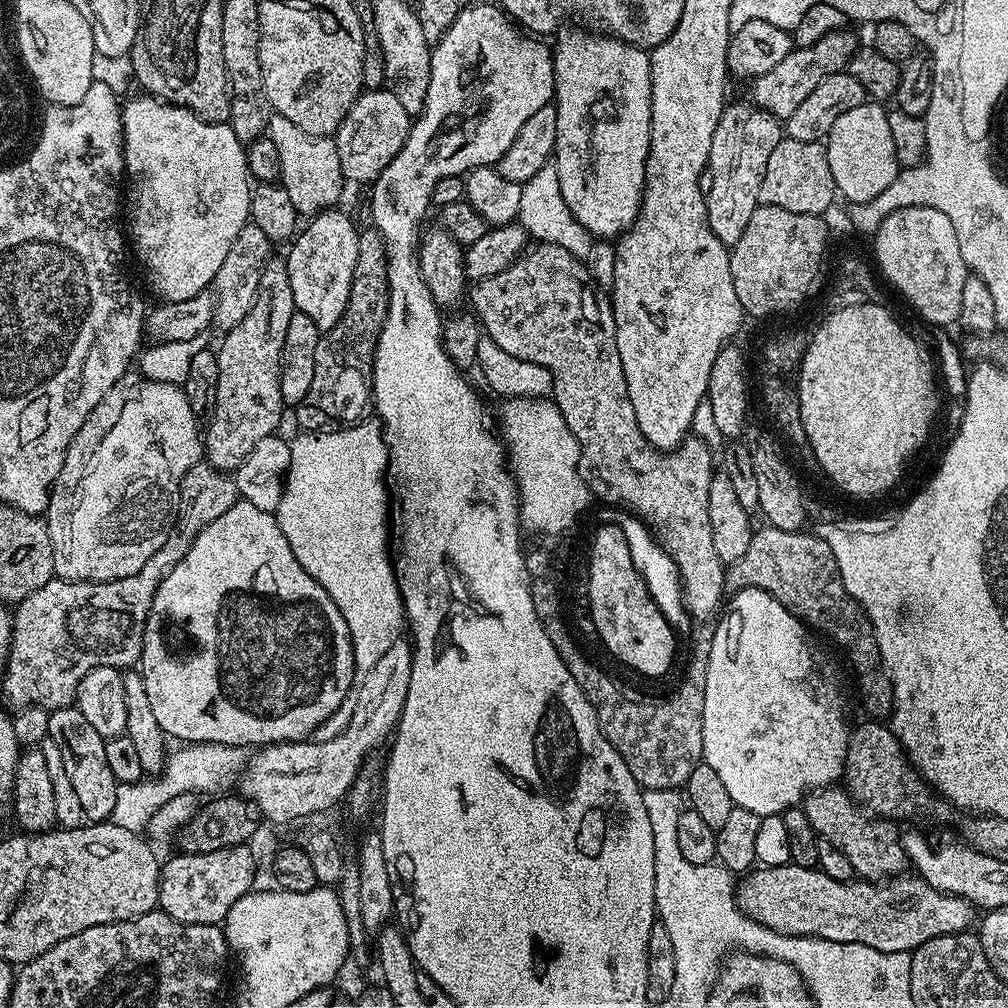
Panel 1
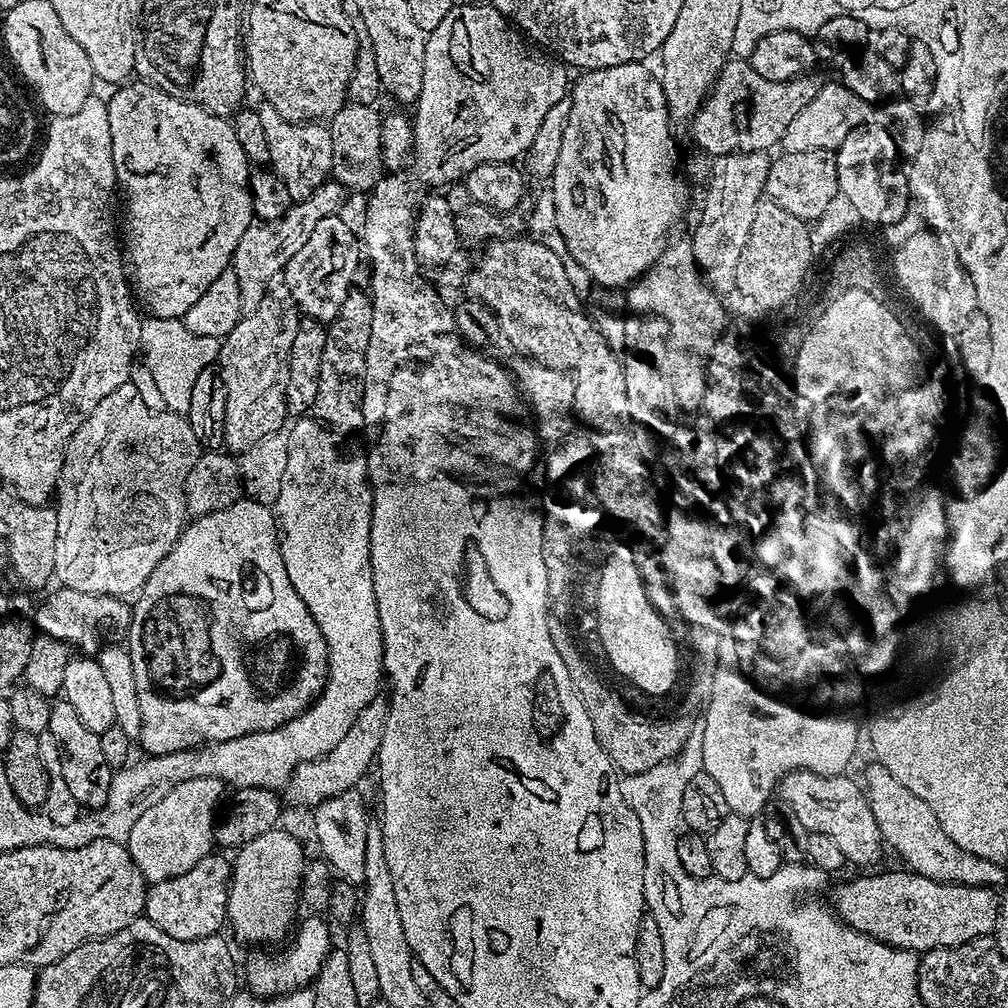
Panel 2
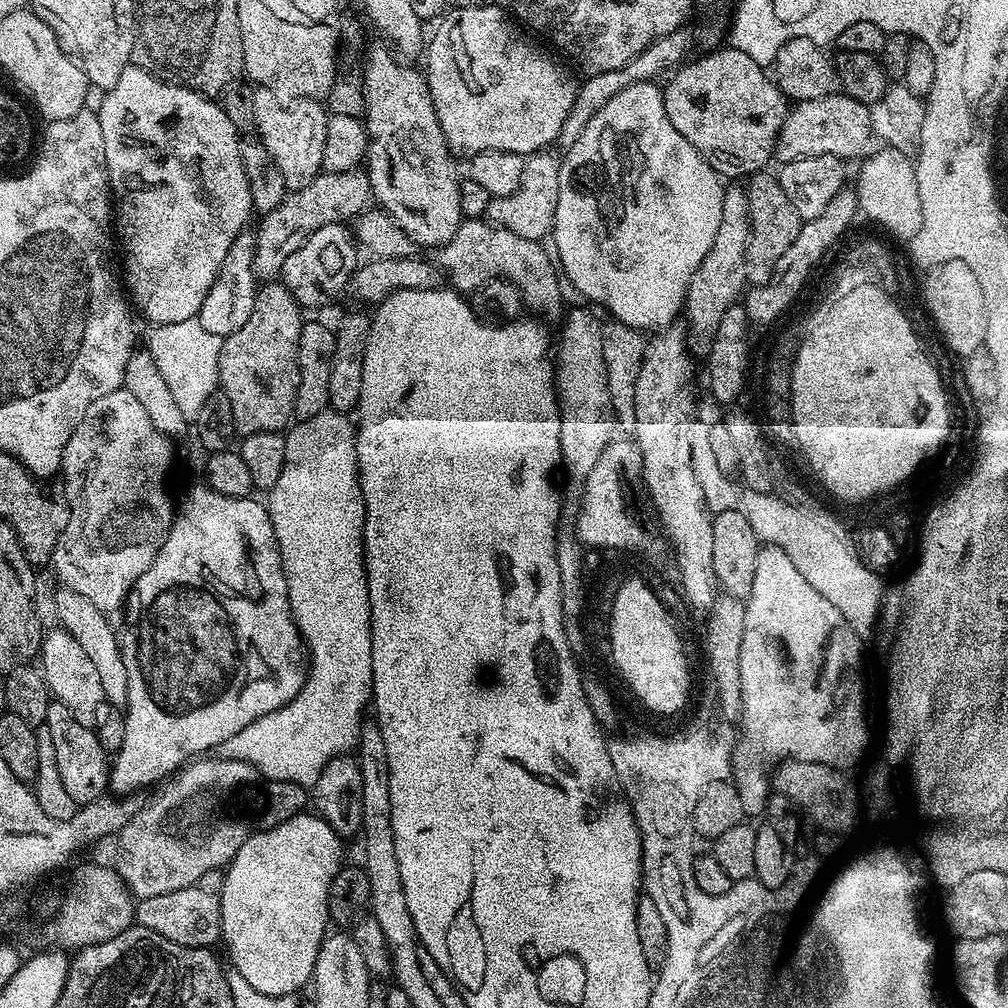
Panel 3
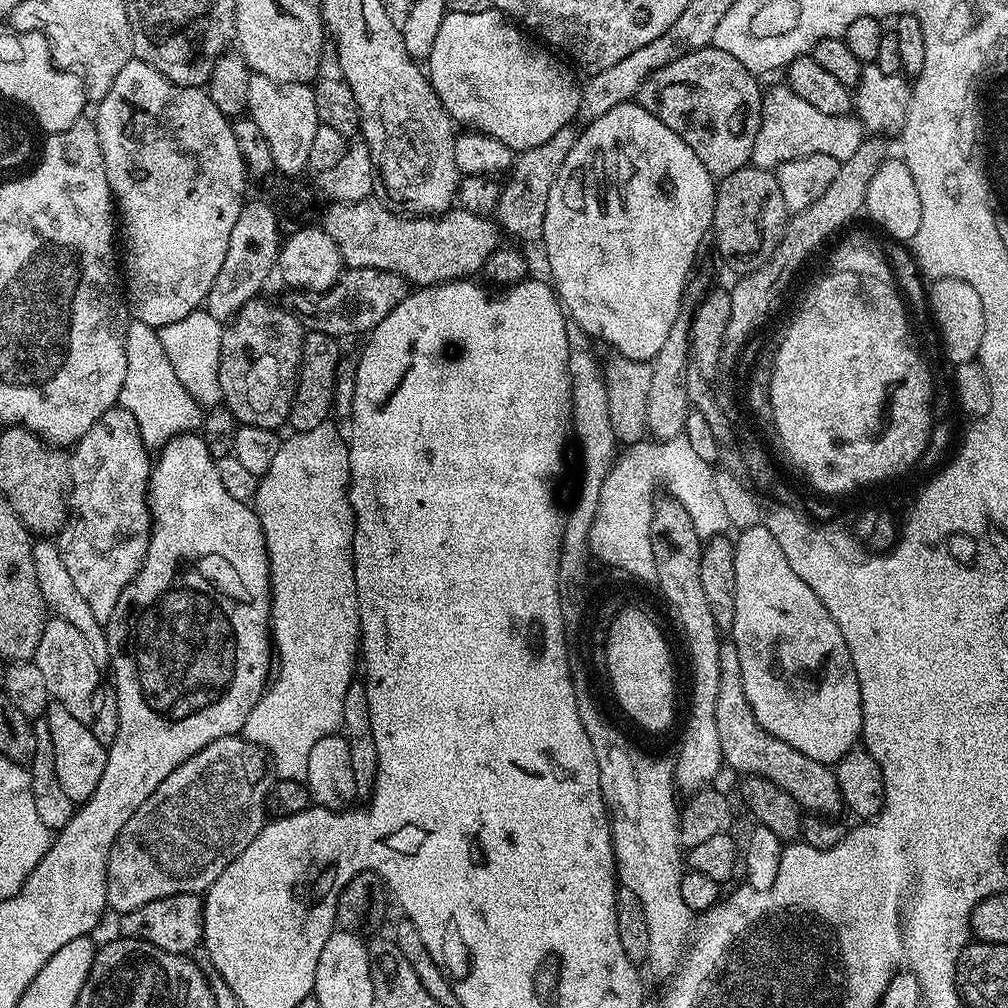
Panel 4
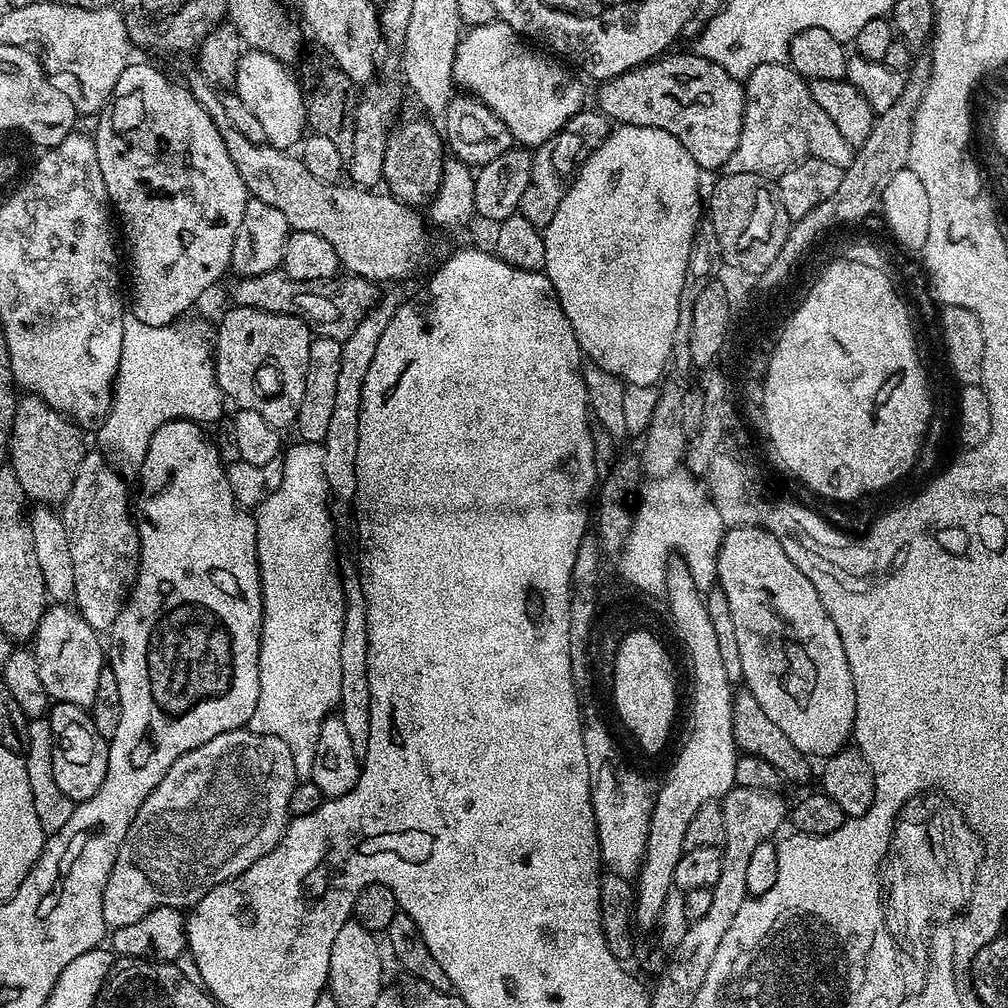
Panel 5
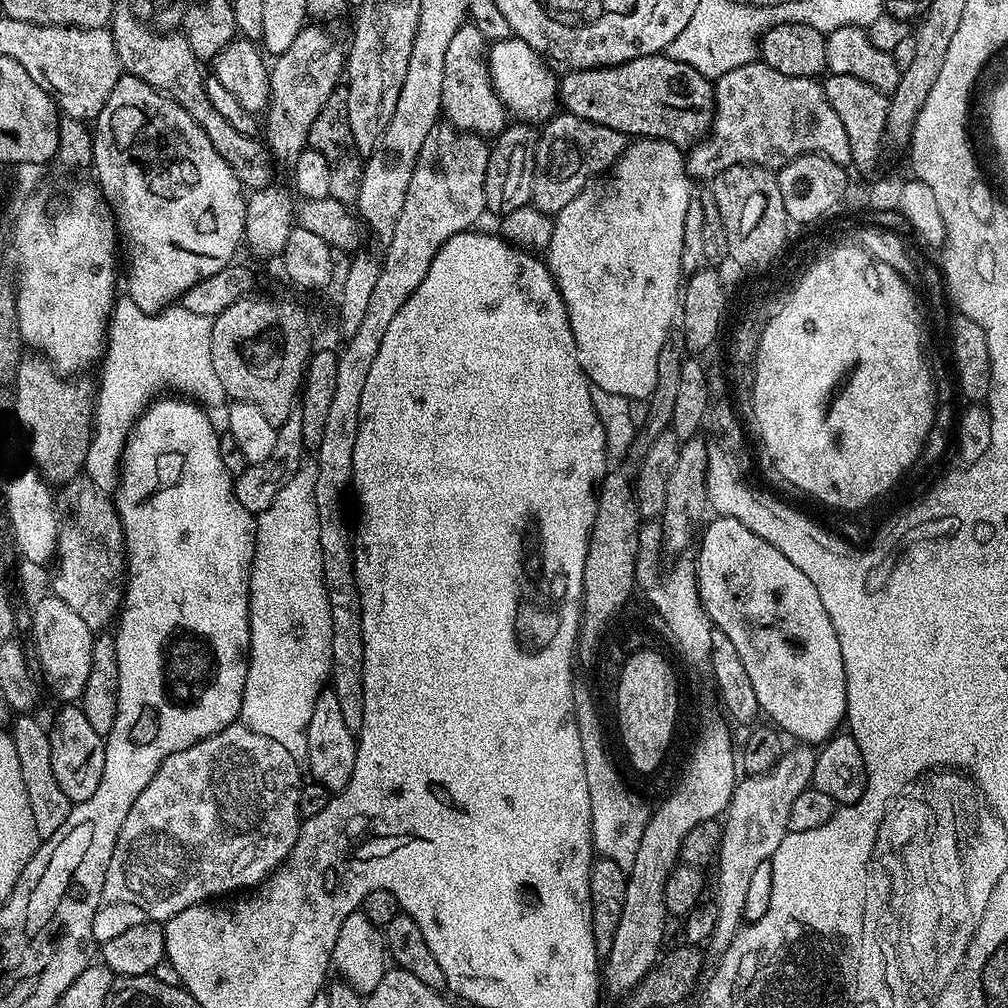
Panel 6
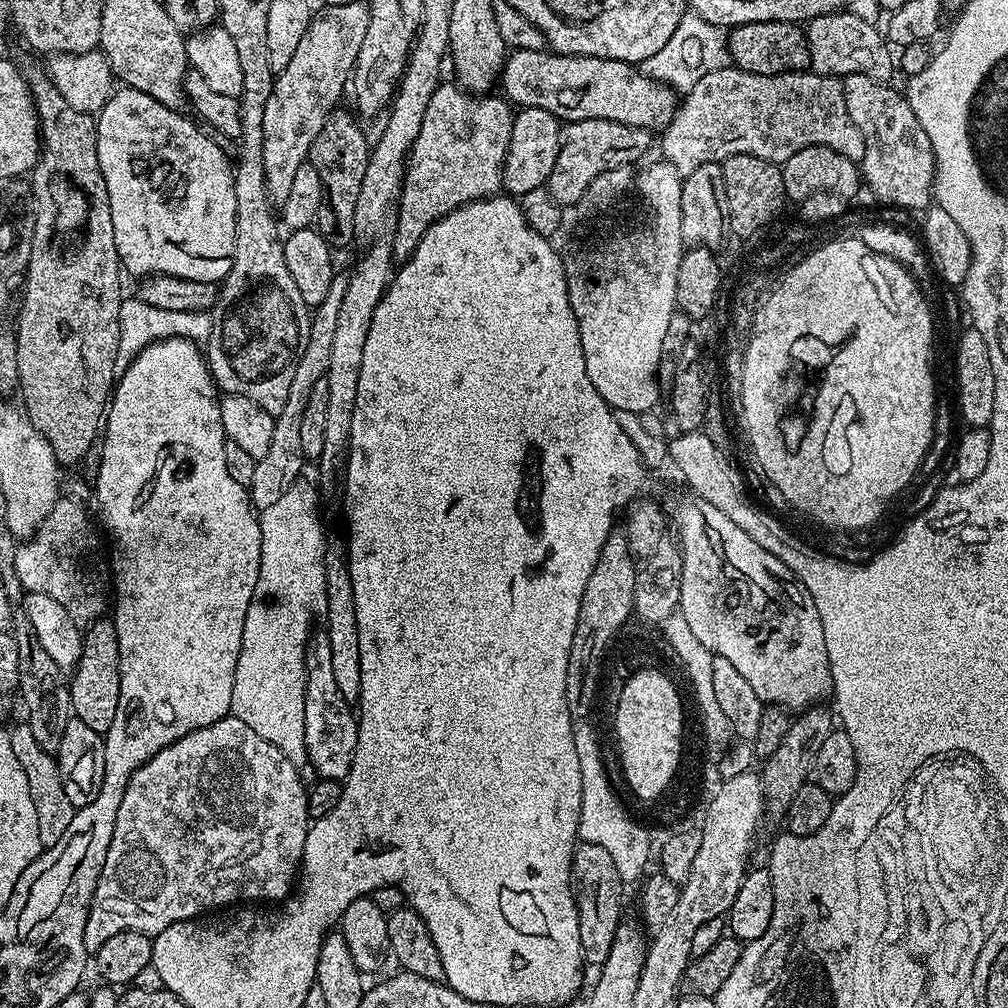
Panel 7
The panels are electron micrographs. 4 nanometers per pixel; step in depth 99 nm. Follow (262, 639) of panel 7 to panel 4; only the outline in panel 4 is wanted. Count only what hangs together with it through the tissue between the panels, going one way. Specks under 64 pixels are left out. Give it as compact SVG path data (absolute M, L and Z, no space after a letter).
M310 430L297 432L289 435L289 440L285 439L281 443L278 455L274 458L270 470L259 477L256 485L256 495L254 497L254 507L256 516L260 519L260 525L264 531L264 541L268 547L268 565L270 566L270 586L272 587L272 619L270 621L270 639L274 645L274 679L264 689L264 696L250 710L250 718L246 718L244 731L242 733L245 740L254 742L262 746L270 754L272 767L275 775L282 780L303 780L306 781L306 766L310 766L310 750L322 738L337 735L342 728L342 702L346 702L346 690L354 683L355 674L358 672L358 653L360 646L360 611L358 610L358 586L354 582L354 530L356 529L356 519L352 513L352 503L348 497L348 479L350 478L350 468L330 468L332 464L328 462L328 468L312 468L312 434Z

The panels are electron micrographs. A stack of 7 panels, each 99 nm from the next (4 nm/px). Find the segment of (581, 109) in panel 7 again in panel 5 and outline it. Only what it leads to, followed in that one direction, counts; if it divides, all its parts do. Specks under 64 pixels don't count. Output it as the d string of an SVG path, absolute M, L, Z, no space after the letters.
M691 51L688 52L680 52L677 56L661 55L655 60L641 64L638 68L631 68L626 74L603 81L599 85L600 93L596 96L597 102L600 103L598 108L612 122L661 128L674 134L674 138L678 138L678 142L686 146L686 150L701 170L708 168L720 170L738 146L744 121L744 85L730 74L726 74L722 66Z

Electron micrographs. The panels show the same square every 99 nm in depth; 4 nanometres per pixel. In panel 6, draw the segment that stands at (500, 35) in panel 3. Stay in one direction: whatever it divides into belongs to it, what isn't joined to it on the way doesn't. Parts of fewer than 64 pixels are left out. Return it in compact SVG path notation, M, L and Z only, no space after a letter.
M519 38L498 40L489 47L488 69L492 79L492 89L513 117L548 118L557 111L558 76L548 69L547 63L549 64L549 61L541 53L535 52L525 40Z

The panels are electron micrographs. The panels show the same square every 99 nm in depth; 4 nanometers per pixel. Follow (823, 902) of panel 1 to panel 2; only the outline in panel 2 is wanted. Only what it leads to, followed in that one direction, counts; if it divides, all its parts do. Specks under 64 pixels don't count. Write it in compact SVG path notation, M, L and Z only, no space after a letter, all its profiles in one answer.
M911 870L903 871L880 872L877 876L856 876L837 886L836 897L830 900L831 907L855 932L866 934L892 948L907 948L913 954L923 954L935 948L962 946L979 936L991 936L995 933L1002 901L1000 896L996 897L997 889L947 884Z

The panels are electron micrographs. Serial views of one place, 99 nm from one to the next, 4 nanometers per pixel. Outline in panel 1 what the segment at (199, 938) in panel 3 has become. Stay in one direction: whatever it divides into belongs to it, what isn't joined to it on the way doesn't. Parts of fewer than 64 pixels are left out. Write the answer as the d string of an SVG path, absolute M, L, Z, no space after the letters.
M248 844L230 846L226 850L184 852L172 856L160 865L160 885L156 899L159 911L165 912L174 922L183 924L223 925L227 912L234 902L253 891L252 879L256 876L256 860Z

